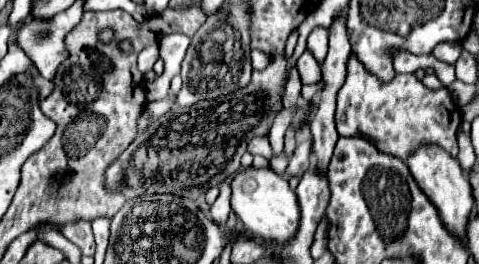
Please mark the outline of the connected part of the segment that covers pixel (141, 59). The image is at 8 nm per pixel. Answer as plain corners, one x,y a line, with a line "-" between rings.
148,45
148,47
144,47
144,49
140,51
140,55
138,55
138,69
140,69
142,73
150,71
152,65
156,63
156,59
158,59
158,45

